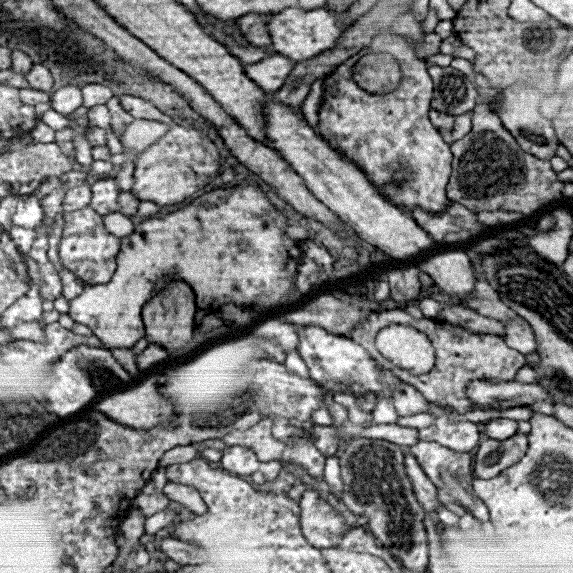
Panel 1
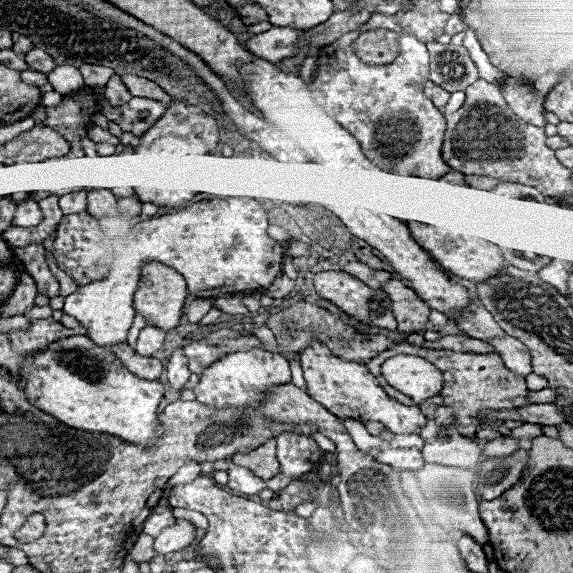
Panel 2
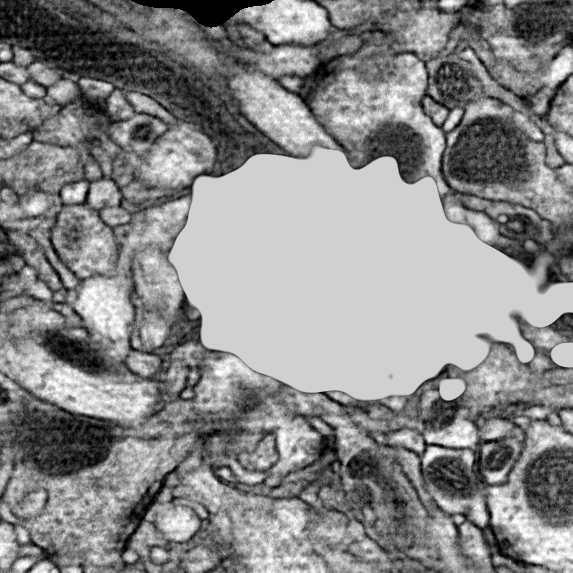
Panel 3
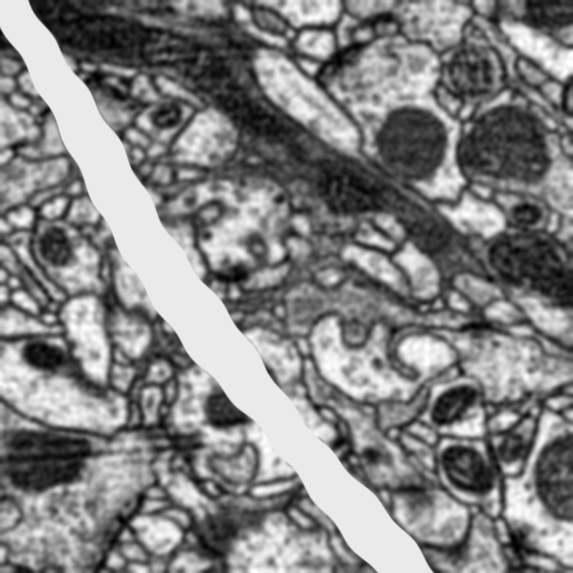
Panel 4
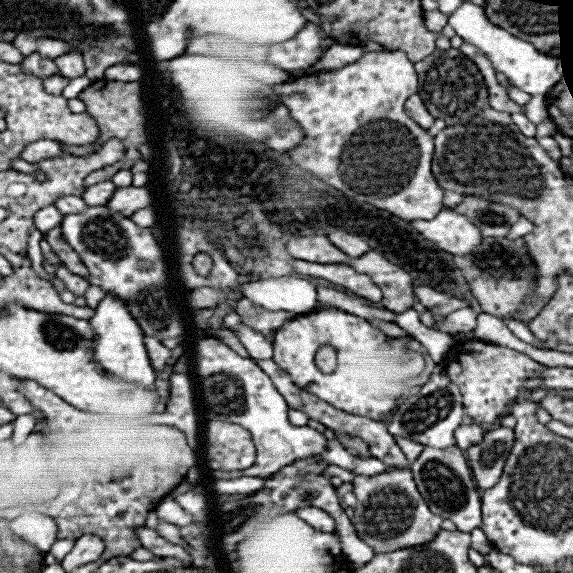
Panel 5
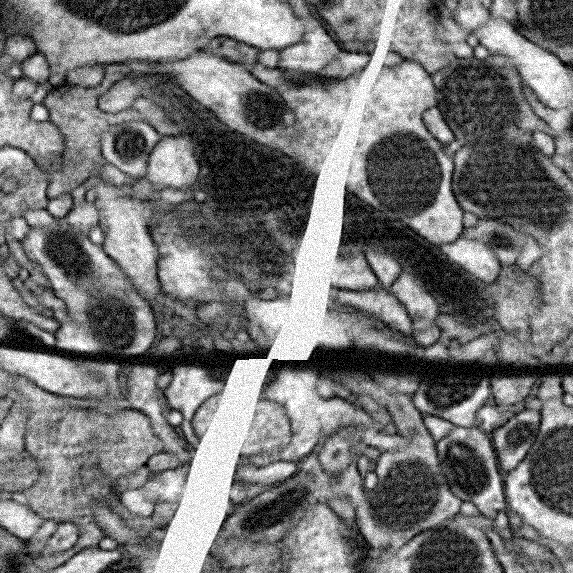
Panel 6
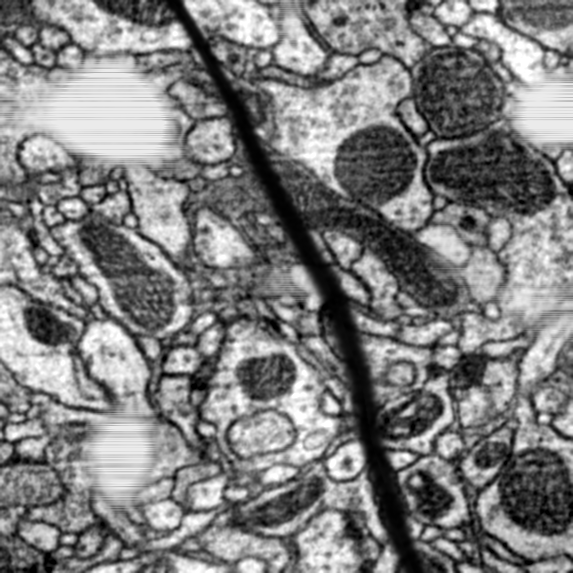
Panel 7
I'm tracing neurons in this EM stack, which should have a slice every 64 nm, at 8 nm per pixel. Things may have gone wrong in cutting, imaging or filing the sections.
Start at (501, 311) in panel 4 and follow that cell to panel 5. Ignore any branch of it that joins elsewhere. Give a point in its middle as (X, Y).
(463, 320)

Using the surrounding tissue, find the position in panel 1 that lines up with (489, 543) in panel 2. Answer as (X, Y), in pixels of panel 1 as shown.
(488, 523)

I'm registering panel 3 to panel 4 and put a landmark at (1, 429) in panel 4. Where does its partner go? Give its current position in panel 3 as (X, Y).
(21, 415)

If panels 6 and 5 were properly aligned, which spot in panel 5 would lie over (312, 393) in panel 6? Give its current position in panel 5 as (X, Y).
(279, 422)

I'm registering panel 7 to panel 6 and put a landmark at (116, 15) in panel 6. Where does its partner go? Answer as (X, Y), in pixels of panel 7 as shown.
(149, 6)

